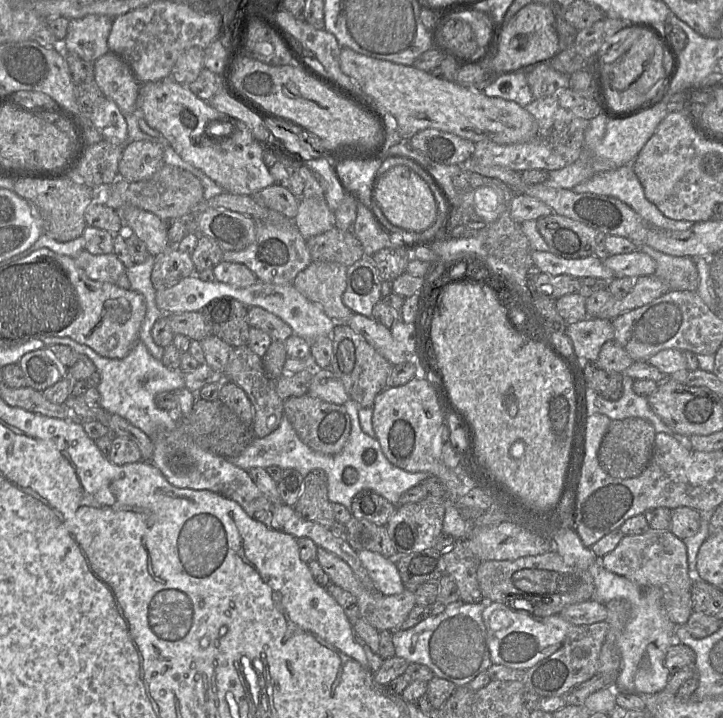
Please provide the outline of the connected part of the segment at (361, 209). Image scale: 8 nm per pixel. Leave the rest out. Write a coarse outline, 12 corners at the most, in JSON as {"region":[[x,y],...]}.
{"region":[[359,201],[353,233],[365,257],[383,248],[402,248]]}

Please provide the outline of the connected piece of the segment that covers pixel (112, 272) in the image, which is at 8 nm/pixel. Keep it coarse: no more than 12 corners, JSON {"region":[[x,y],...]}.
{"region":[[84,249],[74,259],[87,277],[116,284],[127,270],[114,253]]}

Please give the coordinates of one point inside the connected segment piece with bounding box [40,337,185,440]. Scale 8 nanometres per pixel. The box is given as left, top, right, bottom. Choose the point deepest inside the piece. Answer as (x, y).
(122, 392)

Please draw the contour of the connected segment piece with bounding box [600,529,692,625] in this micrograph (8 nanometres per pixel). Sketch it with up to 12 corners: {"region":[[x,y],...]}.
{"region":[[669,530],[624,535],[600,559],[633,583],[659,587],[675,625],[692,613],[683,540]]}

